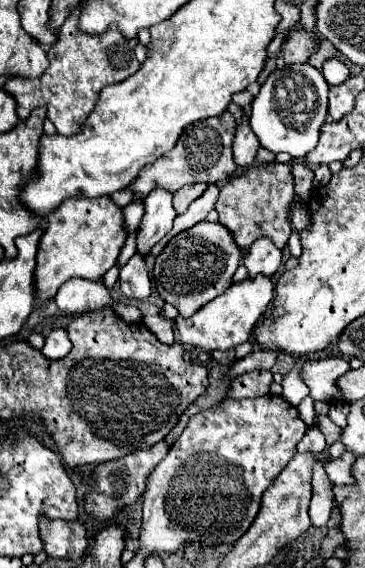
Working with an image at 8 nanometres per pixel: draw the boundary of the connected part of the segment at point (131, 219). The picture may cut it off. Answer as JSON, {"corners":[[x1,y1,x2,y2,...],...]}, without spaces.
{"corners":[[136,199,136,201,132,201,130,205,126,205,126,207,124,207,124,217,126,217,126,227,128,227,128,231,132,233,132,231,140,225,140,221,142,221,142,217,144,217,144,203,142,203,142,199]]}

